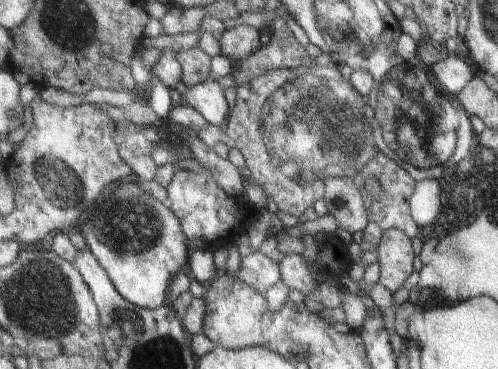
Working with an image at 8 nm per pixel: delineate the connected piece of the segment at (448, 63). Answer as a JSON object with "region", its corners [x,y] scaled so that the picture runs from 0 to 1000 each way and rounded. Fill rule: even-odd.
{"region":[[[904,141],[898,157],[867,173],[865,190],[900,263],[912,263],[950,209],[932,157],[910,141]]]}

